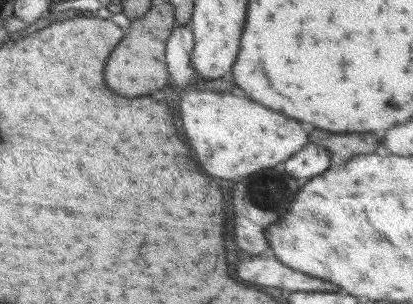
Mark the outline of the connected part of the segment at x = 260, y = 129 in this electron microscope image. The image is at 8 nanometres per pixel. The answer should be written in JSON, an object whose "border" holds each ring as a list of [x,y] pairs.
{"border":[[[189,91],[181,100],[181,120],[203,170],[227,180],[277,166],[309,143],[301,121],[230,92]]]}

